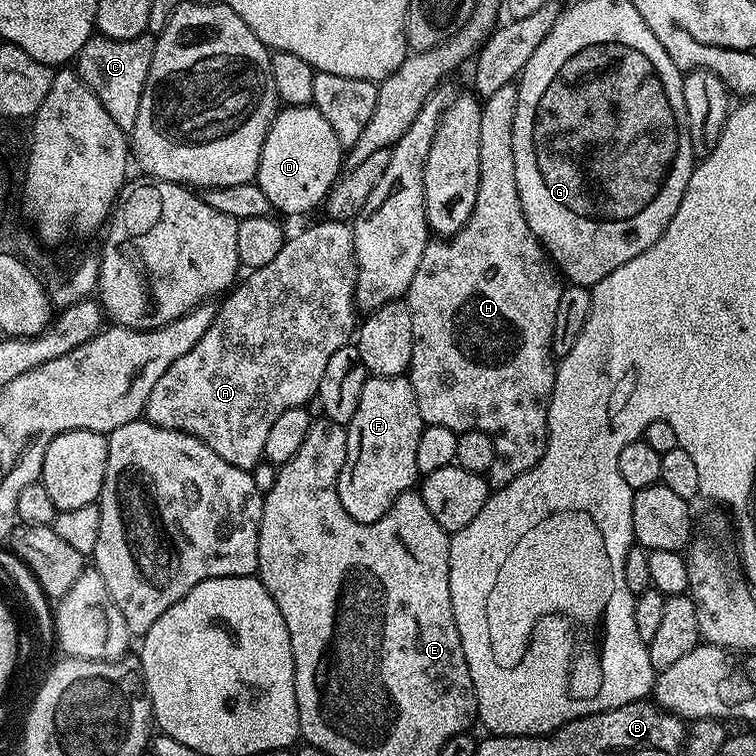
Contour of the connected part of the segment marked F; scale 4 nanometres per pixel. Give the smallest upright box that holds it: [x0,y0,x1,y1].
[338,375,426,524]

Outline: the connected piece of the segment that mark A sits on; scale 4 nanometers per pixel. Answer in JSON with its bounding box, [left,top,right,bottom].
[144,219,358,469]

